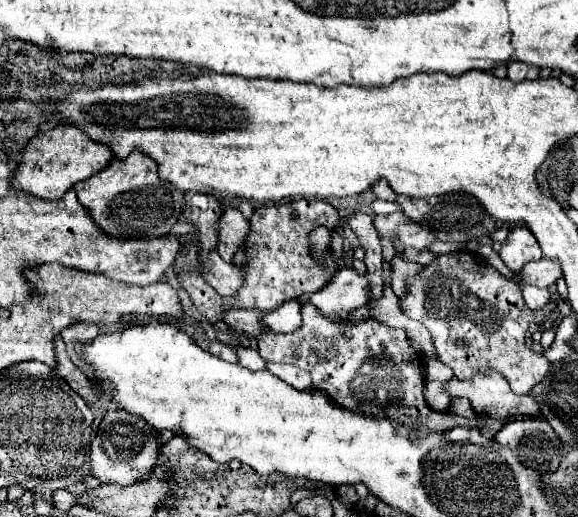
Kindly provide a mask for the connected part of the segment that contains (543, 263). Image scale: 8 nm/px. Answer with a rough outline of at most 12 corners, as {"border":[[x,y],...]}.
{"border":[[540,259],[518,277],[536,287],[552,287],[562,277],[558,259]]}

